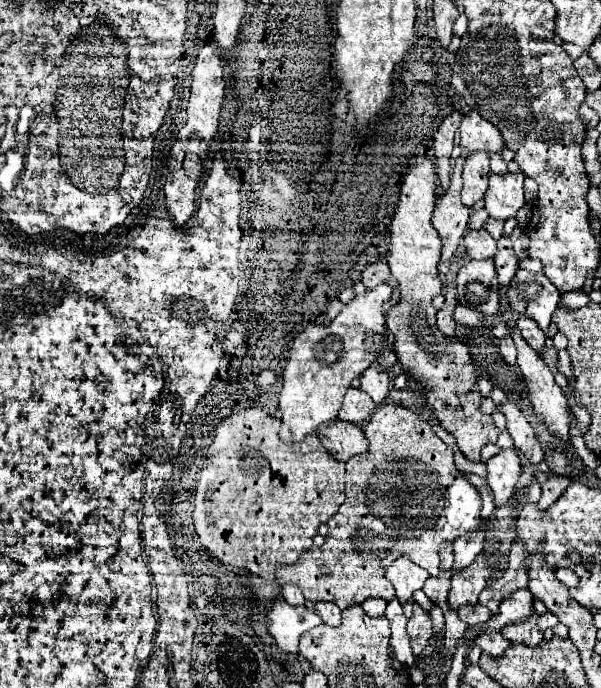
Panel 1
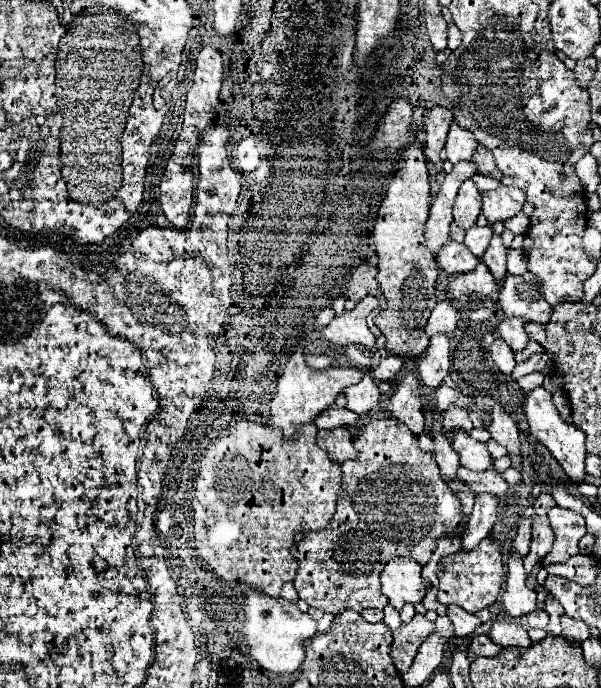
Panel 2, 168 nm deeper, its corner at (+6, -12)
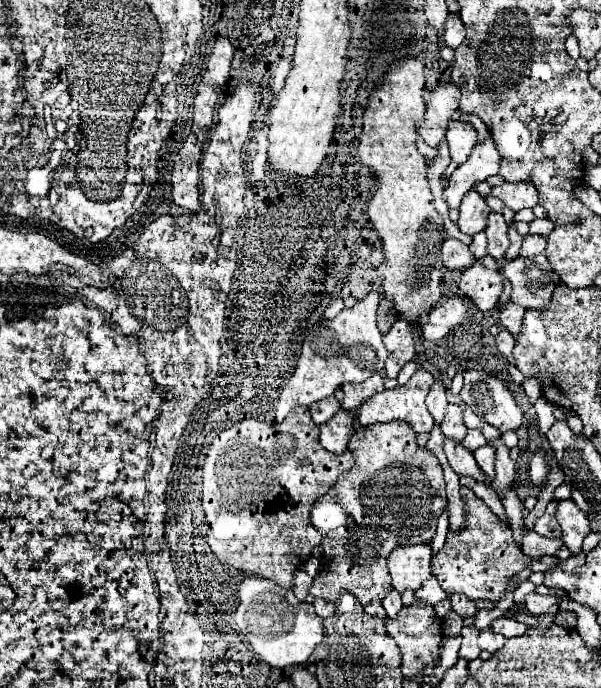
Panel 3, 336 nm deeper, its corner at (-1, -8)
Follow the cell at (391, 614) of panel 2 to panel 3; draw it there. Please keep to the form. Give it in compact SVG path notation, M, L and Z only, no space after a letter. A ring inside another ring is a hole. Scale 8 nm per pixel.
M392 588L386 596L384 596L384 600L382 600L382 606L388 614L388 618L396 618L398 616L398 612L400 612L400 608L402 608L402 600L400 600L400 594Z

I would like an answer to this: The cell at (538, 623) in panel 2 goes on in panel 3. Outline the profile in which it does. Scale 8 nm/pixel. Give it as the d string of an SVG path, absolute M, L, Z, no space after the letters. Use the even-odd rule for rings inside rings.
M532 592L532 594L528 594L524 598L524 606L534 616L556 614L558 612L558 606L560 606L560 598L558 596L540 596L540 594Z

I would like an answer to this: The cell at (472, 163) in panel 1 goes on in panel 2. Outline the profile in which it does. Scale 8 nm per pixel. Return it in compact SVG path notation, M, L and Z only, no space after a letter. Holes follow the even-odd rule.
M469 178L461 184L455 206L453 206L453 220L461 228L471 228L475 226L477 216L481 214L481 192L477 190L475 182Z

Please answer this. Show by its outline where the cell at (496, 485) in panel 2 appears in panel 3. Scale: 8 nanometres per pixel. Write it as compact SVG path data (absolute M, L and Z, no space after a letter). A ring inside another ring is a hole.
M450 438L444 440L444 452L448 456L448 462L452 464L454 472L456 474L466 474L466 476L472 476L472 478L482 478L484 474L480 472L476 460L474 460L474 454L464 448L460 442L454 442Z

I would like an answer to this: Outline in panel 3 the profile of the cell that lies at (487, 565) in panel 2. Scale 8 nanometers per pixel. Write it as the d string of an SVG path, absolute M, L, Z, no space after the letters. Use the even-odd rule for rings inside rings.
M460 488L462 500L464 500L464 512L466 512L466 520L464 520L464 528L460 532L450 532L446 536L444 548L432 556L432 574L436 576L438 584L442 586L442 590L446 594L466 594L470 600L492 600L498 602L504 596L506 590L506 582L510 576L518 574L520 570L530 568L532 572L546 572L550 568L554 568L554 564L560 564L564 570L568 572L576 572L576 568L580 568L580 564L584 564L584 554L580 552L578 556L572 556L568 560L560 560L556 562L556 558L552 556L542 556L536 560L528 560L528 556L520 550L520 546L516 544L516 540L512 538L512 530L506 522L502 522L496 514L492 514L492 510L470 490L470 488Z

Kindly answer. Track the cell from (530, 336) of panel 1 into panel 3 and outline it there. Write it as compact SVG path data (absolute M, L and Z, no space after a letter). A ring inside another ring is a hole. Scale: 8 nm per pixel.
M508 302L508 304L504 306L504 310L500 312L500 322L502 322L502 326L504 326L508 332L512 332L514 336L520 334L522 318L524 318L524 308L518 306L518 304L512 304L512 302Z

